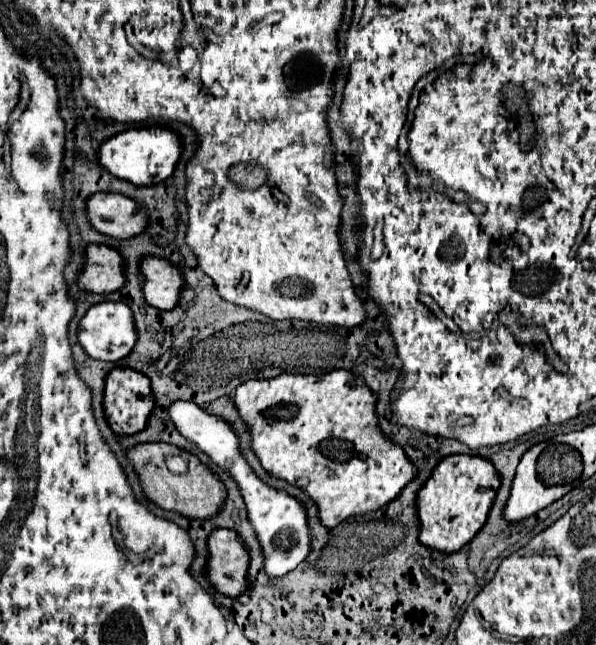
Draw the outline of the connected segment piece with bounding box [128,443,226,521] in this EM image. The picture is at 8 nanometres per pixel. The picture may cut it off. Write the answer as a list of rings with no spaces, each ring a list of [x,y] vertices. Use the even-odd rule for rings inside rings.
[[[144,443],[144,445],[136,445],[134,449],[128,451],[128,459],[134,463],[134,469],[140,475],[140,483],[146,491],[146,495],[162,509],[166,511],[176,511],[184,517],[190,519],[208,519],[214,517],[220,511],[220,505],[224,505],[224,497],[226,497],[226,487],[224,483],[218,479],[218,475],[214,475],[212,469],[208,469],[204,463],[200,467],[198,457],[190,455],[188,451],[182,451],[176,445],[170,443]],[[170,455],[182,455],[188,459],[188,471],[182,475],[174,475],[168,471],[166,467],[166,457]]]

